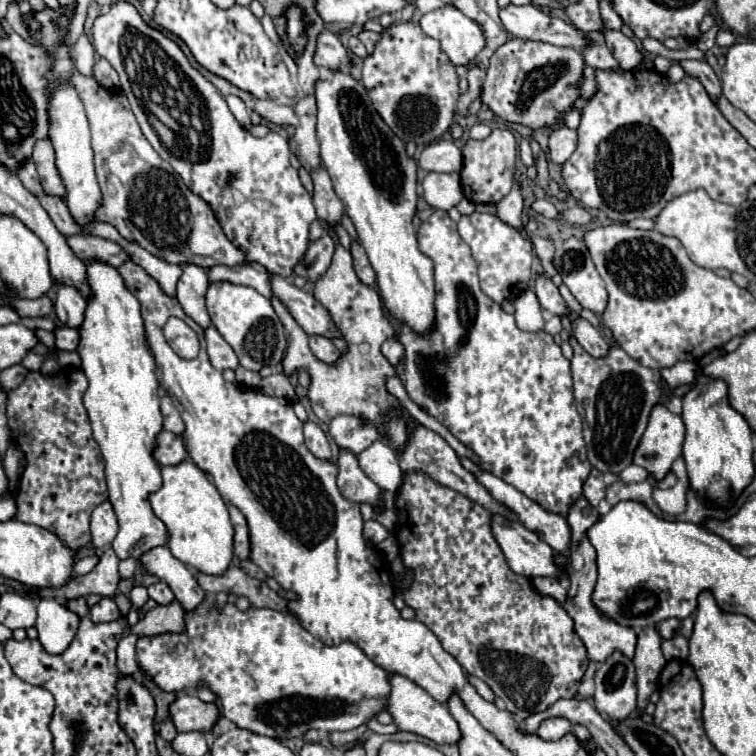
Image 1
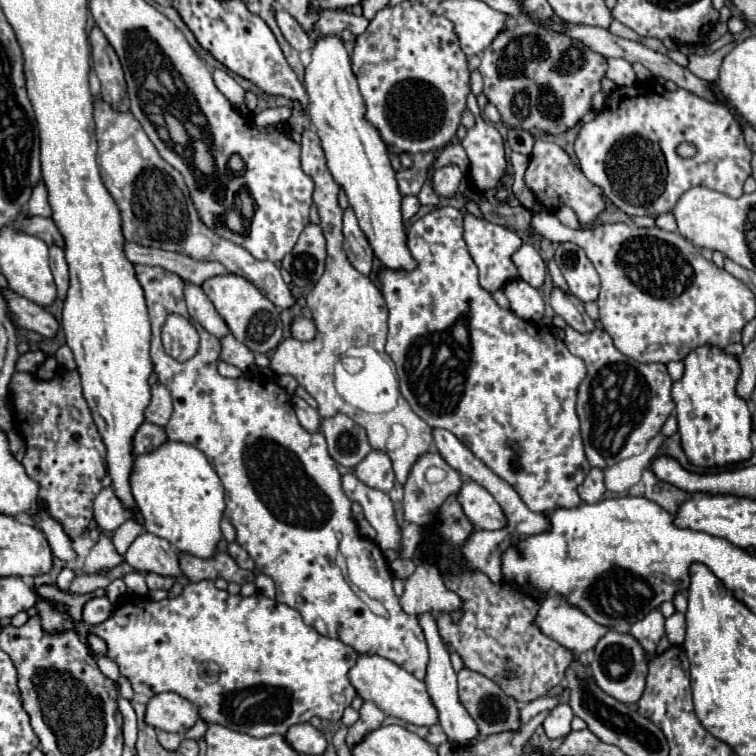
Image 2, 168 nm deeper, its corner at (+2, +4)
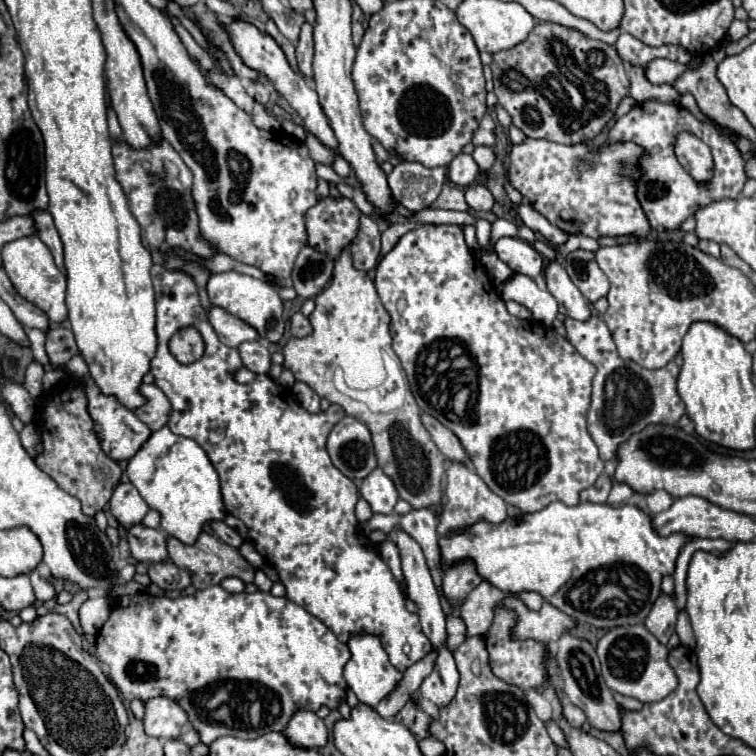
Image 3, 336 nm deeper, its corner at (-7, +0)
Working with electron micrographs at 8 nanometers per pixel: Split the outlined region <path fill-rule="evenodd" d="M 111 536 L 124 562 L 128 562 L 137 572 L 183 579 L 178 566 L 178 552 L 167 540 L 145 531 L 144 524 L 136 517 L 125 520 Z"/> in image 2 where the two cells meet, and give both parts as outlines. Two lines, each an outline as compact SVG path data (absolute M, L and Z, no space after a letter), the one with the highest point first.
M136 517L125 520L125 523L121 524L120 527L115 529L115 532L111 534L117 552L120 555L125 554L127 548L133 543L133 540L143 532L145 532L144 524L140 523L140 520L137 520Z
M141 533L122 556L124 562L128 562L137 572L157 573L183 579L181 568L178 566L178 552L167 540L153 533Z

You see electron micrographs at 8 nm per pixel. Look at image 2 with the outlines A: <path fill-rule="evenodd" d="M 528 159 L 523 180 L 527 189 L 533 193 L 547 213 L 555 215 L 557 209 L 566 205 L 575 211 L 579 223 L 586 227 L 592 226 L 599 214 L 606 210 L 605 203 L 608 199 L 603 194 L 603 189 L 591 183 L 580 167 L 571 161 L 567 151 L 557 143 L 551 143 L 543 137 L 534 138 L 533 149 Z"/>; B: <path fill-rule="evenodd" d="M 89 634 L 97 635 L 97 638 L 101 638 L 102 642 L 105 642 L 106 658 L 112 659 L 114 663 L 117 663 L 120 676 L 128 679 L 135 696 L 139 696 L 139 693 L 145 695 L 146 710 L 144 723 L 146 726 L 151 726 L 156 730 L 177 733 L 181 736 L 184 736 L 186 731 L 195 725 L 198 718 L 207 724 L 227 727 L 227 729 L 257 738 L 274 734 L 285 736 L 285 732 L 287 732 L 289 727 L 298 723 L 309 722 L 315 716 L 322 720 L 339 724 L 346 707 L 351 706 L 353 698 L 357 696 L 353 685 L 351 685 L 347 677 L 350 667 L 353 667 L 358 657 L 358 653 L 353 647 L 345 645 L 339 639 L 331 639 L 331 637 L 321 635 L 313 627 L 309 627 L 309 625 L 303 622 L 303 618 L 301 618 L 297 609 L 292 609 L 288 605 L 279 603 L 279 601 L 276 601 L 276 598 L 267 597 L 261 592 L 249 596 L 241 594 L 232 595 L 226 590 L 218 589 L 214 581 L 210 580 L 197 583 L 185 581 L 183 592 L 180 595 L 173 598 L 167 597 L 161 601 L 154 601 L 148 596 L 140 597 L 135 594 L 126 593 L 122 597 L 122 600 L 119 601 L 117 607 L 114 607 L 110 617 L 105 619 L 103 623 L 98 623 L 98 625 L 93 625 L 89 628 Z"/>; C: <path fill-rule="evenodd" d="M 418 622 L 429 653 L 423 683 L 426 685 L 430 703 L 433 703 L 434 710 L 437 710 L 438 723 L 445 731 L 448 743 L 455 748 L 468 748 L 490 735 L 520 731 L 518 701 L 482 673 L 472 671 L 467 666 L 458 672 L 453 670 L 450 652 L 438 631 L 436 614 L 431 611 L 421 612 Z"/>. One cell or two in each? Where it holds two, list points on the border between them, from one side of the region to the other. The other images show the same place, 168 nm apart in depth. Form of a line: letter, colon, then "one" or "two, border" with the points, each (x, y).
A: one
B: two, border (146, 699), (153, 694), (171, 691), (191, 702), (196, 707), (198, 717)
C: two, border (457, 672), (458, 700), (476, 724), (477, 729), (476, 734), (467, 743), (469, 746)

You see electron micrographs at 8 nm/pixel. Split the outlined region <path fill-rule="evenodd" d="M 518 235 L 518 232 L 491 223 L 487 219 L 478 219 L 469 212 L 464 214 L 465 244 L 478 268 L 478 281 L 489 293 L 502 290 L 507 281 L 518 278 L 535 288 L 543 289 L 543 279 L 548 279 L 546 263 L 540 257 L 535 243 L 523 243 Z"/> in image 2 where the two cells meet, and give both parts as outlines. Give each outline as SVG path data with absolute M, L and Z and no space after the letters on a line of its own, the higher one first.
M469 212L464 214L465 244L478 268L478 281L489 293L493 294L497 290L502 290L507 281L519 278L517 267L514 267L510 259L514 251L522 245L522 239L518 235L518 232L491 223L487 219L478 219Z
M523 243L521 247L514 251L510 256L514 267L517 267L519 278L523 279L529 285L543 289L543 279L548 279L548 271L546 263L537 250L535 243Z

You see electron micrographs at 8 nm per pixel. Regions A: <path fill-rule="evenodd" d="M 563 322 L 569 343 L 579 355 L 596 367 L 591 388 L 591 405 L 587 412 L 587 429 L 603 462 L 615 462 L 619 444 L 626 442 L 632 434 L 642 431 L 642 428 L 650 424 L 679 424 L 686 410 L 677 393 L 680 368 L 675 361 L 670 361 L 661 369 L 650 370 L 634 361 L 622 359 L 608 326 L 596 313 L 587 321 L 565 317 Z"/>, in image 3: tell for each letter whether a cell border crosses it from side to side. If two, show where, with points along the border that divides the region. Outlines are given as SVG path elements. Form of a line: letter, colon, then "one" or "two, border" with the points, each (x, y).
A: one

